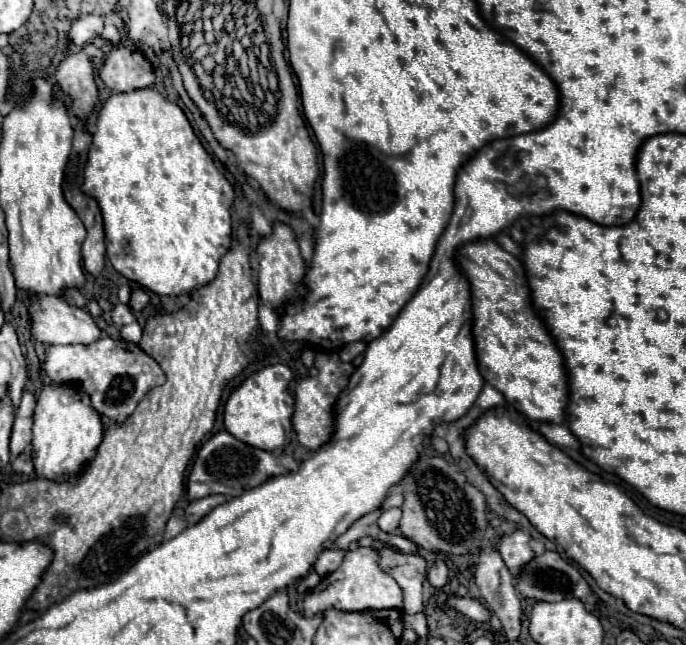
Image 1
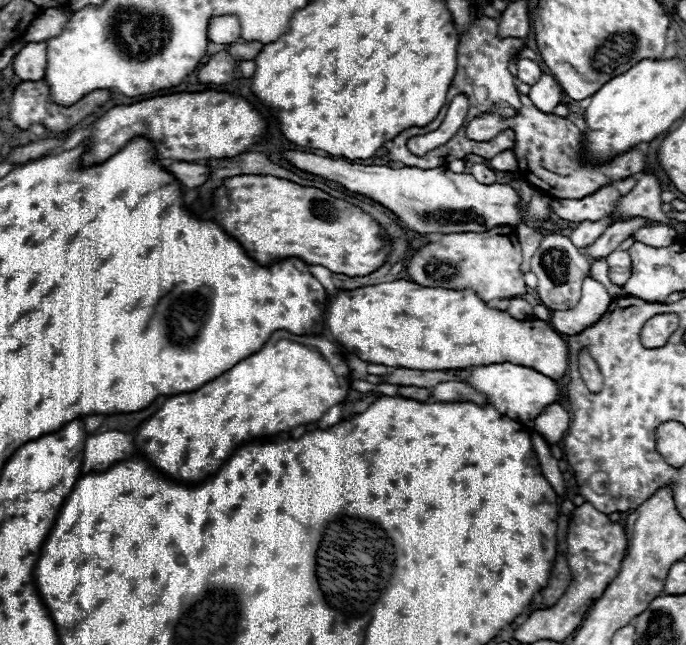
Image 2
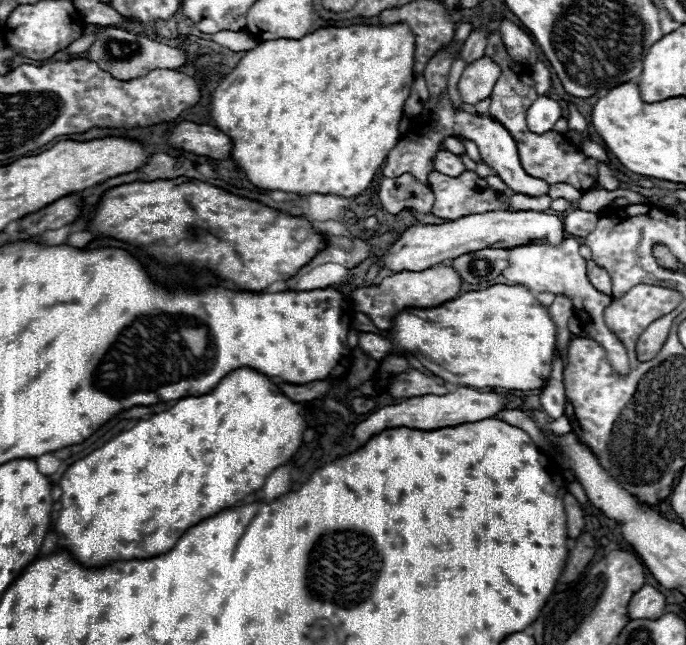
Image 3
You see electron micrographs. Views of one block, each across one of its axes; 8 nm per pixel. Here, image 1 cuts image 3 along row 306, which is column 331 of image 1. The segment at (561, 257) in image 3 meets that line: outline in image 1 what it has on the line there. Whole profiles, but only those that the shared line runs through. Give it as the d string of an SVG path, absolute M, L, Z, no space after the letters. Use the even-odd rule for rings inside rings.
M356 548L350 550L340 564L340 568L328 574L314 590L304 598L304 616L312 618L326 608L362 612L362 610L384 610L384 608L402 608L402 590L398 582L380 568L380 554L376 548Z

